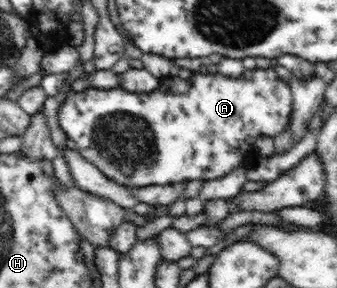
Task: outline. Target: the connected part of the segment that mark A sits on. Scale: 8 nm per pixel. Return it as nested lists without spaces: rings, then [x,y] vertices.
[[[256,68],[255,70],[247,70],[238,78],[226,77],[220,73],[216,74],[200,74],[195,72],[190,76],[190,79],[181,79],[178,75],[169,75],[168,77],[160,80],[158,89],[151,92],[132,93],[122,88],[114,89],[98,89],[88,87],[82,92],[70,91],[66,96],[64,102],[58,109],[58,123],[62,131],[66,133],[67,137],[76,142],[76,149],[86,158],[90,163],[100,168],[108,178],[124,184],[129,188],[141,188],[149,185],[170,185],[173,183],[189,181],[194,179],[215,180],[219,177],[224,177],[230,173],[236,166],[245,164],[245,157],[250,151],[254,151],[254,141],[258,136],[267,135],[267,137],[274,137],[276,134],[282,133],[290,123],[292,111],[293,97],[291,87],[288,82],[284,82],[273,69],[262,70]]]

